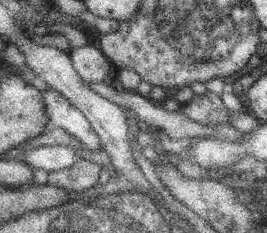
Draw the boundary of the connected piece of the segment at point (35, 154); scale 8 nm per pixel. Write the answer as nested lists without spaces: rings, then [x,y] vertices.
[[[42,146],[35,150],[26,152],[26,155],[18,156],[18,160],[24,161],[30,168],[57,171],[63,168],[68,168],[72,164],[76,164],[78,154],[74,149],[68,146]]]

